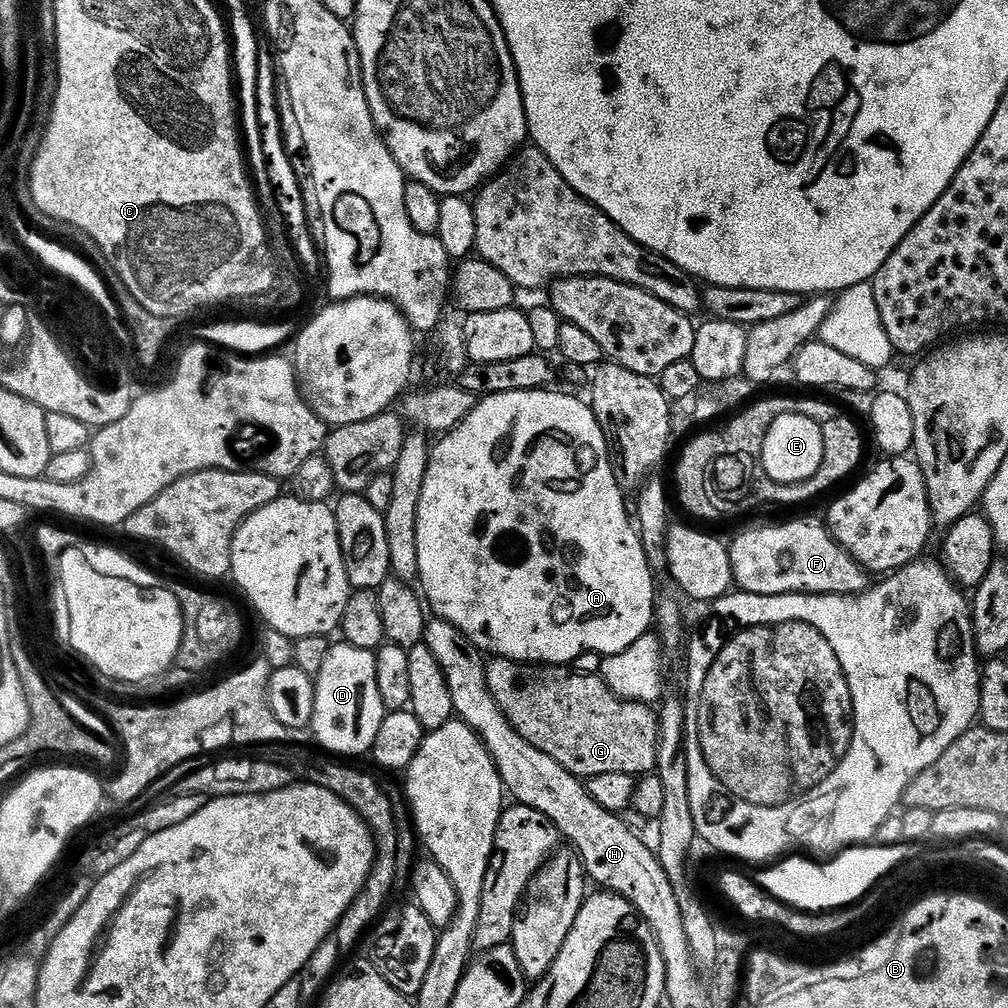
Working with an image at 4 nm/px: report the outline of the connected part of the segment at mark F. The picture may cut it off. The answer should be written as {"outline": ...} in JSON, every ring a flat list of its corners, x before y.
{"outline":[[792,520,789,524,772,524,769,528,748,528,740,532,727,549,730,573,737,589,758,595,784,595,806,592,813,596,854,596,869,587,869,573,849,556,833,535,808,520]]}

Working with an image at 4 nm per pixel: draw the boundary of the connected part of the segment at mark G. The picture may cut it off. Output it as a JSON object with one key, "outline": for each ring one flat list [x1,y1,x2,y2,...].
{"outline":[[501,659,500,677,491,681,490,691,510,726,530,746,558,762,570,775,591,778,598,774,626,774,633,778,656,768,657,717,652,708,639,702,625,702,608,691,599,675,583,676,564,666,533,666]]}

